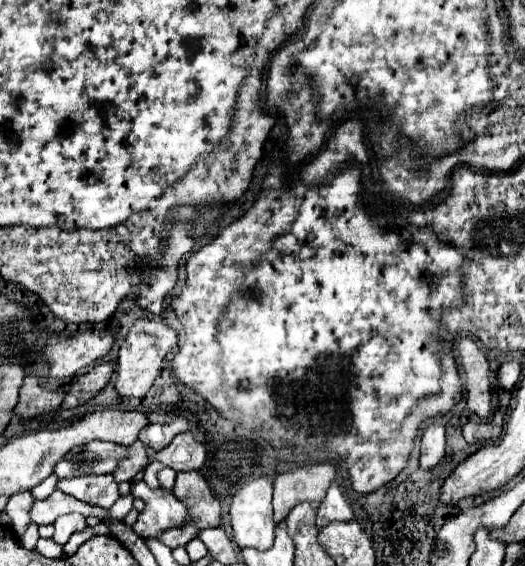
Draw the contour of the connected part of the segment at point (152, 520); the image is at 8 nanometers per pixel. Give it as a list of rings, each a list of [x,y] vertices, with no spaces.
[[[144,482],[132,486],[134,498],[142,498],[146,508],[140,512],[132,530],[140,538],[158,538],[162,532],[180,528],[190,522],[190,514],[184,502],[172,496],[158,496],[158,490],[148,488]]]

